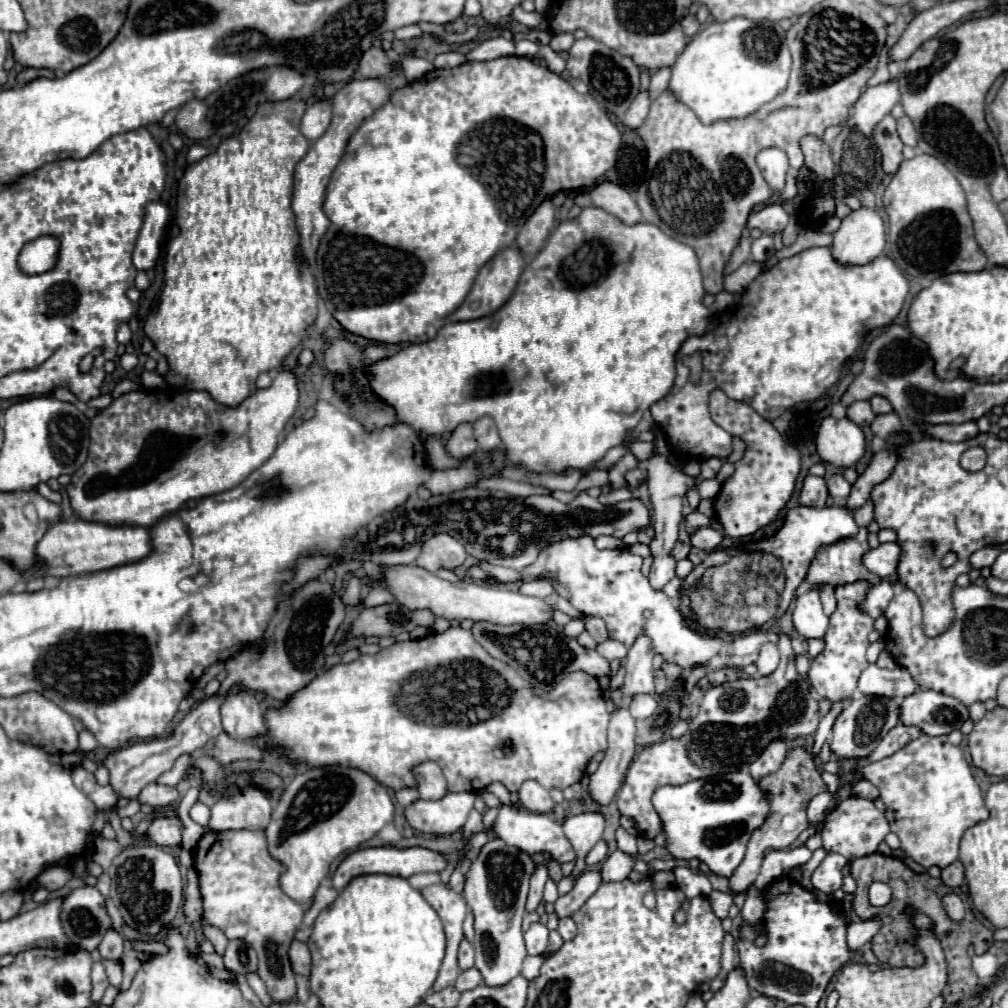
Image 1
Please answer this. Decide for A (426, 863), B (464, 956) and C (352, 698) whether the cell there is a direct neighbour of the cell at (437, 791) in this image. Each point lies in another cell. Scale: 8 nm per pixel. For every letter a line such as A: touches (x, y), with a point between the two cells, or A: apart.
A: apart
B: apart
C: touches (439, 768)

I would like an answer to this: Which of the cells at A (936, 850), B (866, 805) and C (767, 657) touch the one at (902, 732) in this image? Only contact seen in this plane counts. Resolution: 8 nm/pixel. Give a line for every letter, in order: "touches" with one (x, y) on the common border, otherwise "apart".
A: touches (897, 751)
B: apart
C: apart

